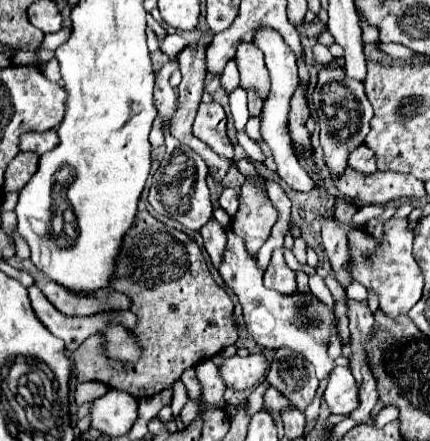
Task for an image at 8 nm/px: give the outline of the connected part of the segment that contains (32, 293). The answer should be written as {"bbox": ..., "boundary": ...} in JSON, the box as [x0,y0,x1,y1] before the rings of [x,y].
{"bbox":[29,286,137,352],"boundary":[[[37,286],[29,288],[29,298],[31,298],[31,306],[37,318],[51,330],[51,334],[55,334],[57,338],[65,342],[65,348],[69,352],[77,350],[79,344],[91,334],[103,332],[111,324],[123,324],[125,328],[131,328],[137,324],[137,318],[131,310],[121,310],[117,312],[117,316],[111,316],[111,314],[99,314],[99,316],[89,316],[89,318],[65,316],[45,298],[45,294]]]}

